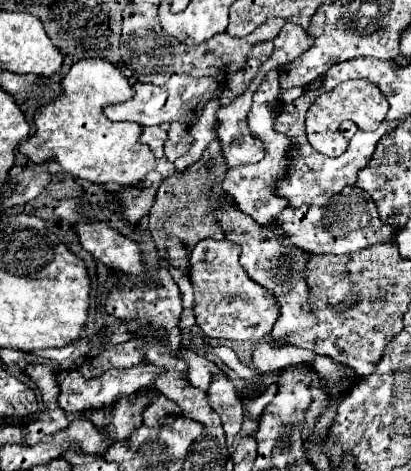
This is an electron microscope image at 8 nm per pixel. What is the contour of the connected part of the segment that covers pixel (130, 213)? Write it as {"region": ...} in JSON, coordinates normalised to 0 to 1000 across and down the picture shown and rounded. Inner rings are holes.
{"region":[[[394,333],[384,342],[384,355],[370,367],[360,367],[345,389],[331,393],[341,401],[341,410],[316,414],[316,397],[311,397],[302,410],[282,414],[287,423],[302,423],[302,465],[311,465],[316,473],[341,473],[341,465],[350,456],[360,456],[360,448],[375,431],[384,393],[394,389],[399,376],[414,376],[423,363],[428,363],[423,346],[414,346],[404,333]]]}

